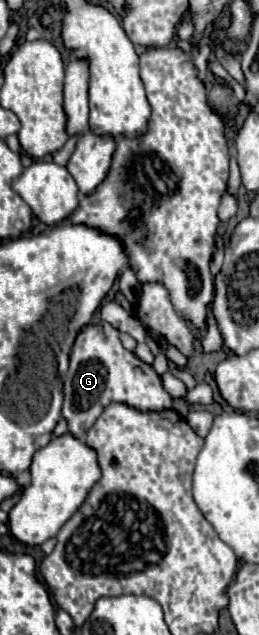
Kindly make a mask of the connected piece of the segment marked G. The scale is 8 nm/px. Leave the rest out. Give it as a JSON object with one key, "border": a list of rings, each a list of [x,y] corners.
{"border":[[[86,326],[78,334],[70,354],[70,370],[64,380],[64,406],[62,418],[68,422],[68,432],[74,438],[84,438],[92,424],[98,420],[102,410],[112,402],[124,402],[138,410],[168,410],[174,398],[164,390],[160,376],[150,366],[150,374],[144,364],[132,352],[128,352],[118,338],[118,330],[106,326]]]}

